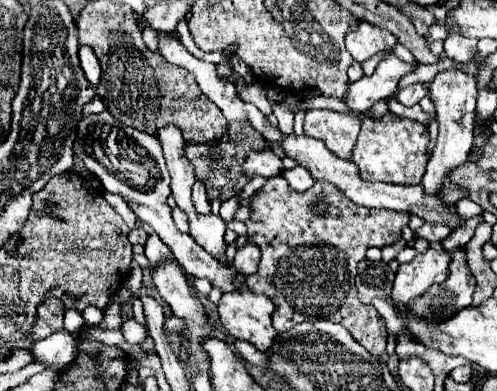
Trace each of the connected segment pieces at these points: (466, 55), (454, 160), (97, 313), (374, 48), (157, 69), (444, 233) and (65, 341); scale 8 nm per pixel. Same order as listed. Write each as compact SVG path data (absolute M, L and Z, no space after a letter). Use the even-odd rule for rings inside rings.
M452 27L448 39L444 41L444 53L448 59L454 59L458 63L468 63L474 55L476 43L478 43L478 39L464 37L458 27Z
M448 69L436 75L430 83L430 99L436 105L436 121L440 125L440 135L432 157L428 161L426 175L422 179L422 187L426 195L438 195L440 189L446 185L450 173L466 163L468 151L472 149L472 129L474 129L474 107L476 107L476 77L470 77L458 69Z
M88 307L88 309L84 309L82 317L84 317L84 321L86 321L88 325L100 325L100 321L104 319L104 313L102 313L102 309Z
M360 21L360 29L356 29L356 33L348 33L348 37L346 37L346 47L358 63L370 59L376 53L392 51L396 47L396 43L398 43L398 39L392 37L390 31L370 25L366 21Z
M90 1L78 17L78 41L92 47L100 65L102 79L96 87L106 109L124 125L156 135L166 123L176 125L184 141L206 143L220 139L228 131L228 121L220 117L220 109L200 91L194 75L184 67L176 67L158 51L150 51L142 41L142 29L136 25L130 5L112 1Z
M424 223L420 229L416 229L416 237L426 239L428 243L436 243L436 241L444 241L450 235L450 229L446 225L432 225L432 223Z
M62 331L38 341L34 347L30 347L30 353L34 355L36 363L46 363L48 369L60 371L76 359L76 345L78 341L70 333Z

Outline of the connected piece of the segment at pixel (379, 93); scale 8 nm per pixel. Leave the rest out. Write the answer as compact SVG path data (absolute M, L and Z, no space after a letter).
M394 53L380 61L374 75L362 77L360 81L348 85L348 93L342 99L354 111L368 111L376 101L388 99L394 95L396 85L402 75L410 73L414 65L400 61Z

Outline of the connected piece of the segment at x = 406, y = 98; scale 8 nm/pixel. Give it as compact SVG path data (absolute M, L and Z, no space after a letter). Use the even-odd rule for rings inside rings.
M414 83L414 85L408 85L408 87L400 89L398 95L396 95L396 99L398 99L402 105L412 107L412 105L416 105L416 103L418 103L422 97L426 97L426 95L428 95L426 87L424 87L422 83Z

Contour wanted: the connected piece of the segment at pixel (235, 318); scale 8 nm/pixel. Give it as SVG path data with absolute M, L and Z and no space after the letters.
M250 289L224 293L218 303L220 323L226 329L226 333L230 333L236 339L252 343L258 351L268 351L274 345L274 339L278 335L276 329L272 327L272 309L274 309L274 305L272 305L272 301L268 301L268 297L256 295Z

